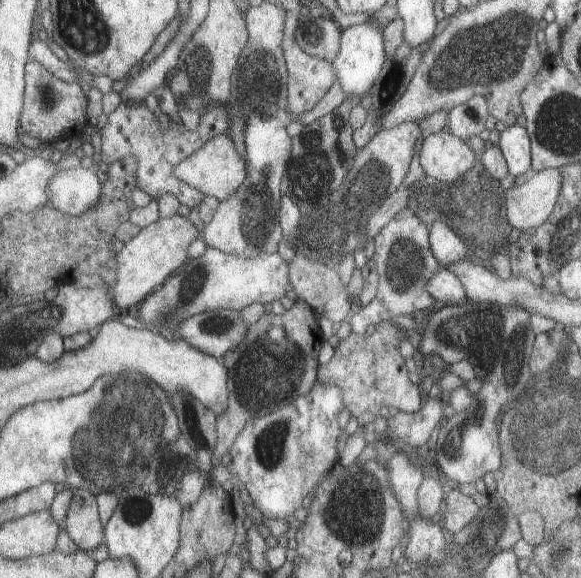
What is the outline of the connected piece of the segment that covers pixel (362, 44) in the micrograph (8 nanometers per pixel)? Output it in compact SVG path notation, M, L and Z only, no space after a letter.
M370 21L362 23L362 25L352 25L352 27L342 29L340 49L338 49L338 55L334 57L332 65L336 69L344 99L350 99L352 95L364 97L364 95L370 93L372 85L376 83L376 79L378 79L378 75L382 71L382 65L386 61L382 31L384 29L380 29L378 23L370 23Z

